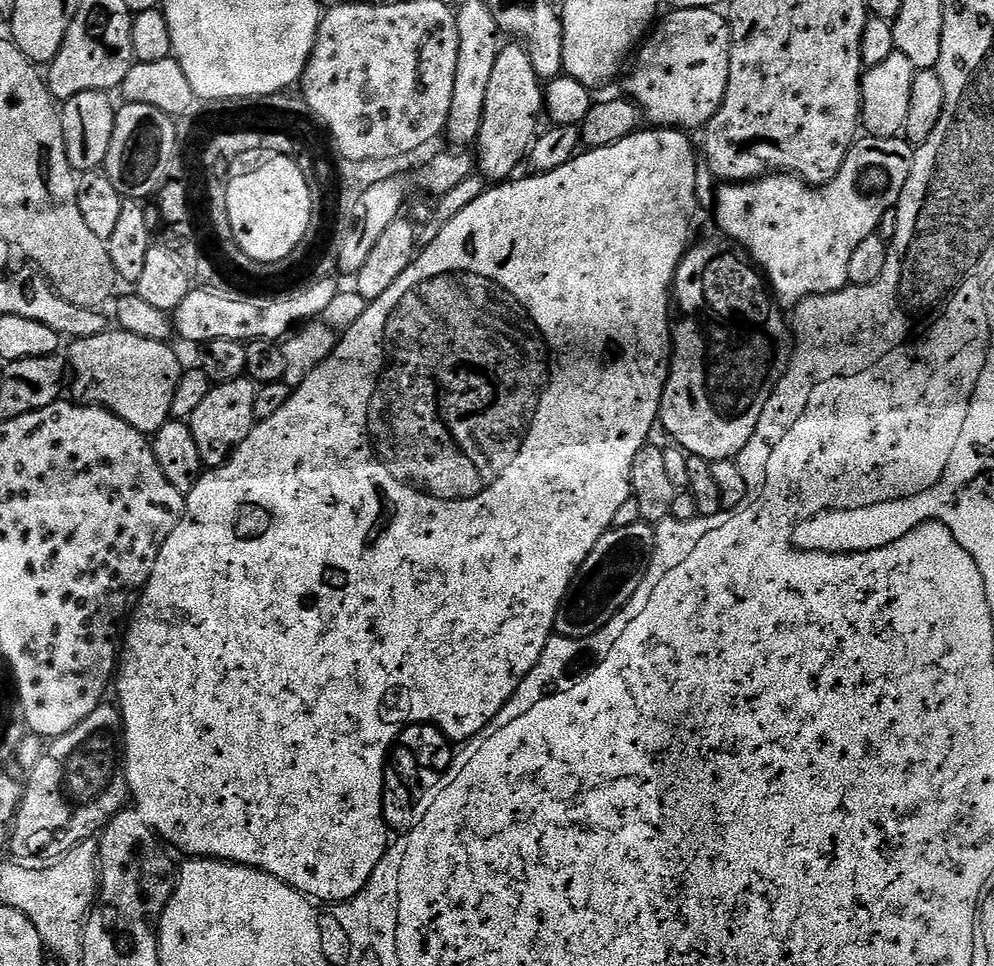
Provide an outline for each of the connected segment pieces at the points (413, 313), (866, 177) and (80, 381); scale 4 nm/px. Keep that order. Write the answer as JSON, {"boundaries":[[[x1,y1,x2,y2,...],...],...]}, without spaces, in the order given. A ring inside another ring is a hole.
{"boundaries":[[[656,126,656,127,653,127,653,128,652,128,652,129,651,129,651,130,648,130,648,131,652,131,652,132,644,132,644,131,645,131,645,130,637,130,637,131,634,131,634,132,631,132,631,133,630,133,630,135,628,135,628,136,627,136,627,137,626,137,626,138,622,138,622,142,614,142,614,143,613,143,613,144,611,144,611,145,610,145,610,146,602,146,602,147,601,147,601,148,588,148,588,149,587,149,587,150,584,150,584,151,581,151,581,152,580,152,580,153,579,153,579,154,577,154,577,155,575,155,575,156,573,156,573,157,572,157,572,160,571,160,571,161,570,161,570,162,566,162,566,166,558,166,558,170,550,170,550,171,549,171,549,172,542,172,542,173,539,173,539,174,528,174,528,177,526,177,526,178,525,178,525,180,516,180,516,179,517,179,517,178,512,178,512,179,509,179,509,180,508,180,508,181,507,181,507,182,500,182,500,183,497,183,497,184,496,184,496,185,495,185,495,186,488,186,488,187,485,187,485,190,484,190,484,192,483,192,483,194,482,194,482,195,480,195,480,196,479,196,479,197,478,197,478,198,474,198,474,202,470,202,470,206,466,206,466,207,465,207,465,208,464,208,464,209,462,209,462,210,461,210,461,211,460,211,460,212,459,212,459,213,458,213,458,214,454,214,454,218,450,218,450,222,446,222,446,226,442,226,442,230,441,230,441,231,440,231,440,233,439,233,439,234,438,234,438,238,434,238,434,242,430,242,430,246,426,246,426,247,425,247,425,248,420,248,420,249,419,249,419,252,418,252,418,255,417,255,417,256,416,256,416,257,415,257,415,259,413,259,413,262,412,262,412,265,411,265,411,266,409,266,409,267,408,267,408,269,407,269,407,270,406,270,406,274,402,274,402,278,398,278,398,282,394,282,394,286,390,286,390,290,386,290,386,294,382,294,382,298,378,298,378,299,377,299,377,300,374,300,374,301,371,301,371,303,369,303,369,304,368,304,368,305,367,305,367,308,366,308,366,310,365,310,365,312,364,312,364,313,363,313,363,314,362,314,362,316,361,316,361,317,360,317,360,318,358,318,358,320,357,320,357,321,356,321,356,322,354,322,354,324,353,324,353,325,350,325,350,326,349,326,349,328,345,328,345,329,343,329,343,332,342,332,342,335,341,335,341,336,340,336,340,337,339,337,339,339,337,339,337,342,336,342,336,347,335,347,335,348,333,348,333,349,332,349,332,350,331,350,331,351,330,351,330,352,329,352,329,353,328,353,328,355,325,355,325,356,324,356,324,358,323,358,323,359,322,359,322,360,320,360,320,362,319,362,319,364,317,364,317,365,316,365,316,367,315,367,315,368,314,368,314,369,313,369,313,371,312,371,312,372,311,372,311,373,310,373,310,374,309,374,309,376,308,376,308,377,307,377,307,378,306,378,306,379,305,379,305,380,304,380,304,381,303,381,303,382,302,382,302,383,301,383,301,384,300,384,300,385,298,385,298,386,296,386,296,387,293,387,293,388,292,388,292,389,291,389,291,396,290,396,290,398,289,398,289,400,288,400,288,401,286,401,286,402,285,402,285,405,284,405,284,406,282,406,282,408,281,408,281,409,280,409,280,410,277,410,277,411,275,411,275,413,274,413,274,414,273,414,273,415,271,415,271,417,270,417,270,418,266,418,266,420,265,420,265,421,262,421,262,422,260,422,260,423,257,423,257,425,256,425,256,427,255,427,255,428,253,428,253,430,252,430,252,432,251,432,251,433,250,433,250,434,249,434,249,435,248,435,248,437,246,437,246,439,245,439,245,440,243,440,243,441,242,441,242,443,240,443,240,445,239,445,239,446,237,446,237,447,236,447,236,451,235,451,235,452,233,452,233,453,232,453,232,457,230,457,230,459,228,459,228,461,226,461,226,463,224,463,224,465,222,465,222,466,221,466,221,467,220,467,220,468,214,468,214,469,211,469,211,470,208,470,208,471,205,471,205,472,204,472,204,473,203,473,203,475,201,475,201,478,200,478,200,480,199,480,199,481,198,481,198,482,197,482,197,484,195,484,195,485,194,485,194,487,192,487,192,489,190,489,190,490,189,490,189,492,188,492,188,493,186,493,186,499,185,499,185,501,184,501,184,511,183,511,183,512,181,512,181,514,180,514,180,521,178,521,178,522,177,522,177,523,176,523,176,525,175,525,175,526,174,526,174,530,173,530,173,531,172,531,172,533,171,533,171,534,170,534,170,538,166,538,166,542,165,542,165,543,164,543,164,545,163,545,163,546,162,546,162,550,161,550,161,551,160,551,160,553,159,553,159,554,158,554,158,562,154,562,154,570,153,570,153,571,152,571,152,573,151,573,151,574,150,574,150,578,149,578,149,579,148,579,148,581,147,581,147,582,146,582,146,586,145,586,145,587,144,587,144,589,142,589,142,591,141,591,141,592,140,592,140,593,139,593,139,596,138,596,138,599,137,599,137,600,136,600,136,601,135,601,135,604,134,604,134,611,133,611,133,612,132,612,132,613,131,613,131,616,130,616,130,619,129,619,129,620,128,620,128,621,127,621,127,624,126,624,126,631,125,631,125,632,124,632,124,633,123,633,123,636,122,636,122,651,121,651,121,652,120,652,120,653,119,653,119,656,118,656,118,671,117,671,117,672,116,672,116,673,115,673,115,676,114,676,114,696,115,696,115,699,116,699,116,700,117,700,117,701,118,701,118,707,119,707,119,709,120,709,120,719,121,719,121,721,122,721,122,763,123,763,123,765,124,765,124,777,125,777,125,778,127,778,127,780,128,780,128,791,129,791,129,793,130,793,130,800,131,800,131,803,133,803,133,802,134,802,134,803,136,803,136,804,133,804,133,805,134,805,134,808,135,808,135,811,137,811,137,812,139,812,139,813,140,813,140,815,141,815,141,816,143,816,143,818,144,818,144,820,145,820,145,822,147,822,147,823,148,823,148,825,150,825,150,827,151,827,151,828,152,828,152,829,153,829,153,830,155,830,155,831,156,831,156,835,157,835,157,836,159,836,159,837,160,837,160,839,161,839,161,841,163,841,163,843,164,843,164,844,165,844,165,845,168,845,168,846,171,846,171,847,172,847,172,848,173,848,173,849,175,849,175,848,174,848,174,847,176,847,176,848,177,848,177,850,178,850,178,851,180,851,180,852,185,852,185,853,184,853,184,854,183,854,183,855,184,855,184,856,185,856,185,857,188,857,188,858,207,858,207,859,210,859,210,860,226,860,226,861,228,861,228,863,229,863,229,864,245,864,245,865,246,865,246,866,250,866,250,867,251,867,251,868,257,868,257,869,258,869,258,870,262,870,262,871,263,871,263,872,265,872,265,873,266,873,266,874,270,874,270,875,271,875,271,876,273,876,273,877,274,877,274,878,278,878,278,879,279,879,279,880,281,880,281,881,282,881,282,882,286,882,286,886,290,886,290,887,291,887,291,888,293,888,293,889,294,889,294,890,298,890,298,891,299,891,299,892,301,892,301,893,302,893,302,894,303,894,303,895,304,895,304,896,306,896,306,897,309,897,309,898,311,898,311,899,312,899,312,900,313,900,313,901,316,901,316,902,323,902,323,903,324,903,324,904,343,904,343,903,344,903,344,901,345,901,345,900,352,900,352,899,354,899,354,897,356,897,356,895,358,895,358,893,360,893,360,892,361,892,361,890,363,890,363,888,364,888,364,887,366,887,366,886,367,886,367,884,368,884,368,879,369,879,369,878,371,878,371,876,372,876,372,875,373,875,373,874,374,874,374,870,375,870,375,869,376,869,376,867,377,867,377,866,378,866,378,862,382,862,382,858,383,858,383,857,384,857,384,855,385,855,385,854,386,854,386,853,388,853,388,850,389,850,389,847,390,847,390,833,389,833,389,831,388,831,388,828,387,828,387,827,386,827,386,826,382,826,382,821,380,821,380,816,381,816,381,815,382,815,382,814,381,814,381,812,380,812,380,795,379,795,379,794,378,794,378,774,379,774,379,772,380,772,380,756,384,756,384,744,388,744,388,739,390,739,390,738,391,738,391,737,392,737,392,732,396,732,396,728,400,728,400,724,404,724,404,720,436,720,436,724,440,724,440,725,442,725,442,727,443,727,443,728,448,728,448,732,452,732,452,736,468,736,468,732,476,732,476,728,484,728,484,727,485,727,485,726,486,726,486,725,487,725,487,724,488,724,488,723,490,723,490,721,491,721,491,720,493,720,493,719,494,719,494,717,496,717,496,716,497,716,497,714,498,714,498,713,499,713,499,712,500,712,500,711,501,711,501,710,502,710,502,706,506,706,506,702,507,702,507,701,508,701,508,700,509,700,509,698,511,698,511,697,512,697,512,695,513,695,513,694,514,694,514,690,518,690,518,686,519,686,519,685,520,685,520,684,521,684,521,682,523,682,523,681,524,681,524,679,525,679,525,678,526,678,526,674,530,674,530,670,534,670,534,666,535,666,535,665,536,665,536,663,537,663,537,662,538,662,538,658,539,658,539,657,540,657,540,655,541,655,541,654,542,654,542,650,543,650,543,649,544,649,544,647,545,647,545,646,546,646,546,642,547,642,547,641,548,641,548,639,549,639,549,638,551,638,551,637,552,637,552,635,554,635,554,629,555,629,555,626,556,626,556,611,557,611,557,610,558,610,558,606,559,606,559,605,560,605,560,603,561,603,561,602,562,602,562,598,563,598,563,597,564,597,564,595,565,595,565,594,566,594,566,590,567,590,567,589,568,589,568,587,569,587,569,586,570,586,570,582,571,582,571,581,572,581,572,579,573,579,573,578,574,578,574,574,575,574,575,573,576,573,576,572,577,572,577,570,579,570,579,569,580,569,580,567,581,567,581,566,582,566,582,562,586,562,586,554,590,554,590,550,592,550,592,549,593,549,593,548,594,548,594,542,598,542,598,538,602,538,602,534,606,534,606,533,607,533,607,532,608,532,608,529,609,529,609,528,611,528,611,527,613,527,613,525,612,525,612,524,613,524,613,522,614,522,614,514,616,514,616,513,617,513,617,511,618,511,618,510,619,510,619,509,621,509,621,507,622,507,622,504,623,504,623,503,624,503,624,502,626,502,626,500,627,500,627,499,628,499,628,497,631,497,631,494,632,494,632,487,631,487,631,486,630,486,630,466,634,466,634,458,635,458,635,457,636,457,636,455,637,455,637,454,638,454,638,450,642,450,642,449,643,449,643,448,645,448,645,446,646,446,646,445,647,445,647,444,648,444,648,443,649,443,649,440,648,440,648,435,650,435,650,434,651,434,651,432,652,432,652,427,654,427,654,426,655,426,655,427,657,427,657,424,658,424,658,421,659,421,659,419,660,419,660,403,661,403,661,402,662,402,662,394,663,394,663,393,664,393,664,387,665,387,665,386,666,386,666,382,667,382,667,381,668,381,668,366,669,366,669,363,670,363,670,297,671,297,671,295,672,295,672,283,673,283,673,282,674,282,674,278,675,278,675,277,676,277,676,271,677,271,677,270,678,270,678,266,679,266,679,265,680,265,680,260,681,260,681,259,682,259,682,258,683,258,683,257,684,257,684,253,685,253,685,252,687,252,687,251,688,251,688,249,689,249,689,247,690,247,690,239,689,239,689,240,688,240,688,227,690,227,690,226,691,226,691,224,692,224,692,207,694,207,694,206,695,206,695,204,696,204,696,156,697,156,697,160,698,160,698,152,697,152,697,149,696,149,696,152,695,152,695,150,694,150,694,149,692,149,692,144,691,144,691,142,690,142,690,141,688,141,688,136,689,136,689,133,688,133,688,132,687,132,687,131,684,131,684,130,681,130,681,129,678,129,678,128,662,128,662,127,659,127,659,126]],[[865,135,857,139,851,150,846,154,842,162,842,170,829,184,823,186,813,186,805,184,798,176,789,176,787,174,769,174,761,176,759,180,746,180,743,182,728,182,723,185,724,188,716,196,716,224,721,228,723,235,731,240,733,244,739,246,755,263,761,272,764,273,777,301,781,305,795,306,806,299,807,296,821,296,831,292,841,292,843,288,849,287,847,275,849,273,850,258,853,257,854,250,861,245,862,241,871,236,877,235,879,220,885,214,886,210,896,207,899,196,902,194,902,188,906,185,906,180,910,177,914,148,907,140,903,138,893,138,890,136,870,136]],[[109,330,94,338,73,339,66,355,70,392,85,406,107,408,134,430,155,434,172,416,174,390,182,375,180,360,168,342,150,342,119,330]]]}

